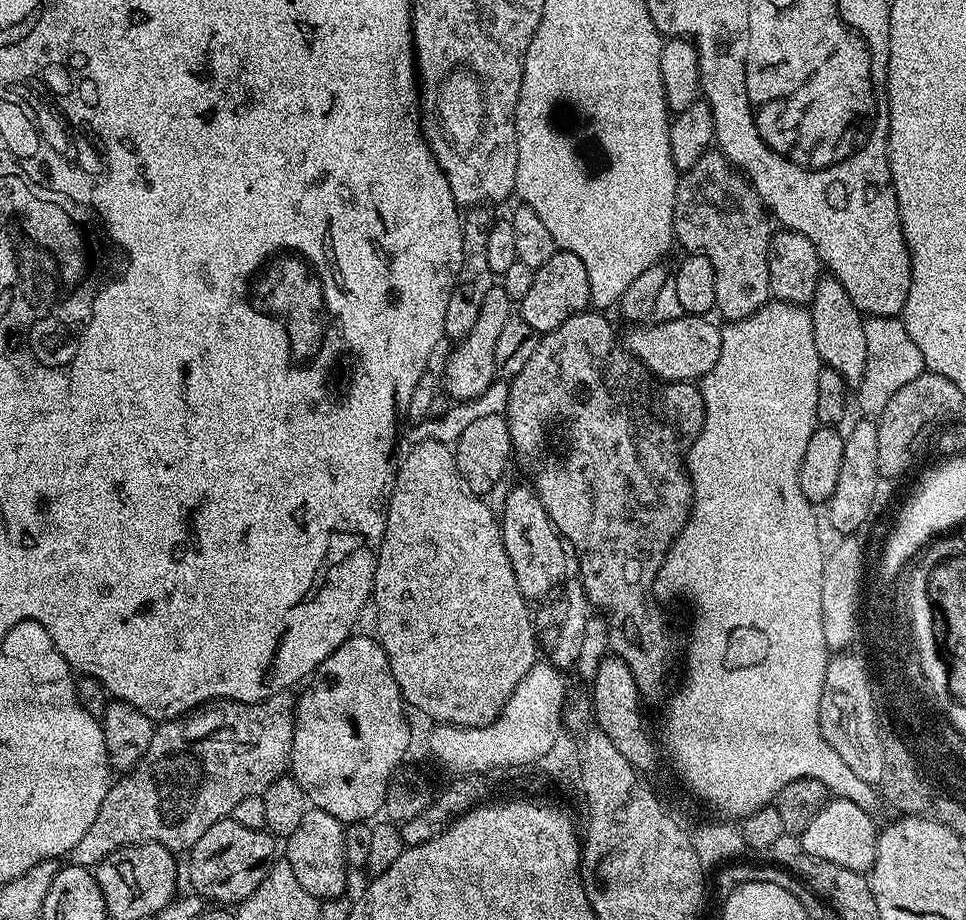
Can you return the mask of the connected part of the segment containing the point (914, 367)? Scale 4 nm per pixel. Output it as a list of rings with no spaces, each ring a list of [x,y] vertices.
[[[890,316],[869,317],[865,321],[866,332],[866,368],[861,382],[856,386],[854,402],[863,411],[863,415],[878,418],[886,408],[890,398],[897,393],[907,382],[925,371],[922,354],[918,346],[910,338],[904,326],[903,319]]]

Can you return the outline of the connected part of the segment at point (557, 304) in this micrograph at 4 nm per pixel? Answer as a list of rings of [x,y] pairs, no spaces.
[[[556,251],[547,262],[534,271],[534,283],[526,293],[526,298],[518,301],[518,314],[538,334],[543,334],[562,326],[566,318],[585,311],[591,305],[590,278],[586,266],[578,259],[578,254]]]

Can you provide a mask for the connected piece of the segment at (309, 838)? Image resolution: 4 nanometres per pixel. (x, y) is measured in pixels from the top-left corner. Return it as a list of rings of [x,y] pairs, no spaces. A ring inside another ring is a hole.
[[[312,808],[306,818],[302,818],[298,830],[294,830],[294,834],[286,840],[286,859],[298,877],[298,882],[302,882],[302,890],[321,902],[343,897],[348,888],[350,865],[344,849],[344,832],[345,825],[338,818],[326,814],[320,808]]]

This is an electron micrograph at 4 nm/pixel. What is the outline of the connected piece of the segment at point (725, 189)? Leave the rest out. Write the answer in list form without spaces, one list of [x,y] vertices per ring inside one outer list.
[[[709,150],[690,166],[690,170],[679,173],[676,181],[676,201],[674,202],[674,222],[672,235],[677,245],[681,244],[688,254],[699,254],[710,258],[710,266],[714,266],[714,298],[715,311],[721,312],[725,321],[742,320],[752,312],[756,312],[770,299],[770,275],[768,252],[772,246],[774,235],[773,221],[764,207],[759,194],[749,184],[747,175],[735,168],[723,152]]]

